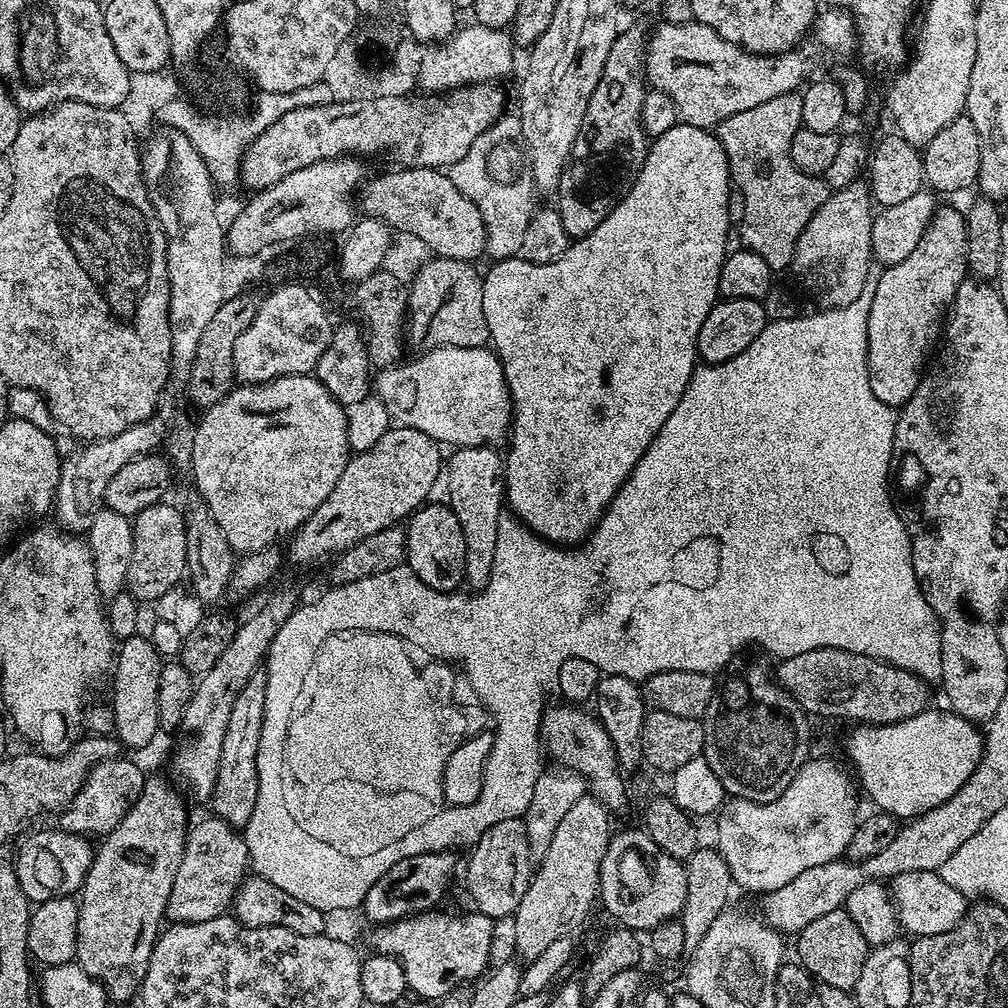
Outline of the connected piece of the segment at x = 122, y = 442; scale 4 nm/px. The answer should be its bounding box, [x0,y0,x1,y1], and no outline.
[54,398,174,534]

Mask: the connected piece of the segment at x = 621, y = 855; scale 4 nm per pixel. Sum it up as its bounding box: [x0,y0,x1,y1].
[598,831,687,934]

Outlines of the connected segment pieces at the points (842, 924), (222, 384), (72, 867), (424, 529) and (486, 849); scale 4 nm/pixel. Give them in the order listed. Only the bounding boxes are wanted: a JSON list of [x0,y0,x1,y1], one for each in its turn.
[[795,908,870,993],[186,290,261,410],[15,830,94,902],[406,502,466,592],[464,818,534,922]]

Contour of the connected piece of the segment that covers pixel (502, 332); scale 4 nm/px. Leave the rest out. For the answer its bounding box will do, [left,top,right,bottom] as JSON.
[482,122,730,546]

